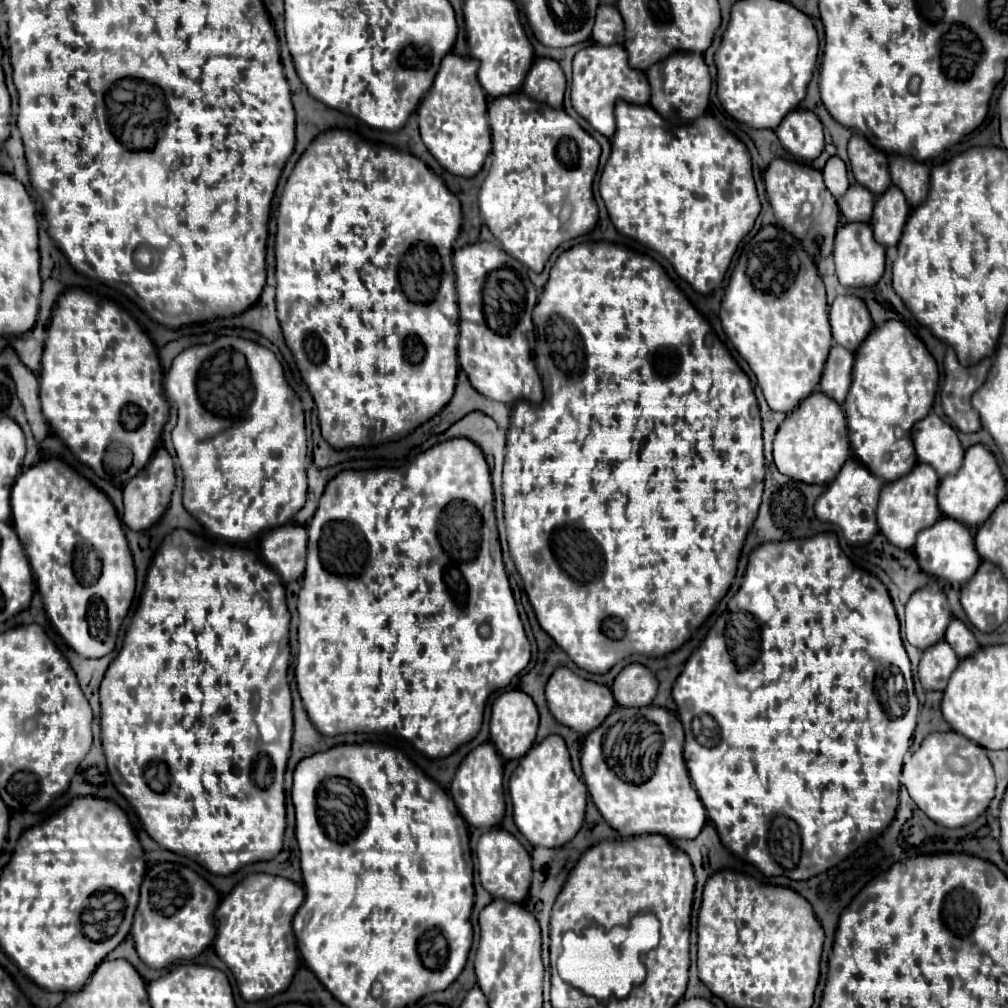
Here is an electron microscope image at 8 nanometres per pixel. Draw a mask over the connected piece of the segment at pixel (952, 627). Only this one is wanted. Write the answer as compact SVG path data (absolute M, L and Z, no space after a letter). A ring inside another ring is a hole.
M953 618L951 624L947 626L945 640L951 644L951 648L955 650L955 654L957 654L959 658L971 656L971 654L979 648L973 632L971 632L959 618Z

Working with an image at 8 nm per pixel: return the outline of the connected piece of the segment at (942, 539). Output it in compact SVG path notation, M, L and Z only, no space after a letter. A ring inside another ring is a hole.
M941 518L931 528L925 528L923 532L919 532L917 542L915 542L915 556L923 572L935 578L947 580L951 584L967 582L981 564L981 558L975 552L975 542L969 528L951 518Z

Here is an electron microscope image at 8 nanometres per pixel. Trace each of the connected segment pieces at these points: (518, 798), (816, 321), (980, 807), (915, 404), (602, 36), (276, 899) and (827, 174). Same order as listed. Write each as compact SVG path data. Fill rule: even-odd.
M547 736L519 760L519 766L509 778L509 794L515 824L533 846L559 848L569 842L583 824L587 786L575 776L569 750L561 736Z
M763 226L741 250L737 266L725 288L719 318L725 334L747 360L749 368L757 376L757 384L771 410L791 412L801 400L805 400L821 380L821 372L831 348L831 326L827 318L827 300L821 274L815 260L799 248L799 240L779 226Z
M933 732L929 734L919 750L915 750L903 764L901 772L901 784L907 788L909 796L915 800L915 804L937 824L945 828L959 828L975 822L989 806L989 802L995 796L995 772L991 768L991 762L987 760L987 750L969 738L957 734L957 732ZM951 752L965 754L971 764L969 774L951 774L945 766L945 758Z
M887 320L883 326L877 326L871 332L871 336L867 336L867 340L863 340L863 344L859 346L859 352L855 352L853 384L849 388L847 400L843 402L843 410L847 416L851 448L855 456L875 476L885 478L885 482L891 482L911 472L911 468L917 464L913 440L909 436L913 426L929 414L935 392L937 392L937 384L939 384L939 370L937 370L935 358L931 356L923 340L917 338L903 322Z
M599 4L593 26L593 40L603 46L623 44L623 18L613 4Z
M249 874L215 910L215 952L233 972L239 992L247 1002L275 996L291 984L299 964L291 920L304 898L304 889L287 878Z
M831 156L829 162L823 168L823 178L825 178L825 186L829 188L829 192L839 198L847 192L849 188L849 178L847 178L847 166L839 156Z

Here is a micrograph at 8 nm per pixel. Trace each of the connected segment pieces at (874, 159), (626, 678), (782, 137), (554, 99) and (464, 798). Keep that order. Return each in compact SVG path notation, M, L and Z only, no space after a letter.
M859 134L851 136L847 152L849 152L851 172L853 172L855 180L859 184L863 184L875 196L881 196L891 184L885 152L871 146L867 142L867 138L863 138Z
M629 664L625 666L615 682L613 682L613 696L621 706L649 706L657 694L657 678L655 674L643 664Z
M791 110L775 132L783 148L797 158L815 160L823 152L823 124L811 110Z
M537 58L527 74L523 92L535 102L561 108L565 94L565 74L561 66L551 58Z
M491 742L477 746L459 764L451 782L451 796L461 816L475 828L495 828L501 824L505 814L505 792L503 792L503 758L495 752Z

